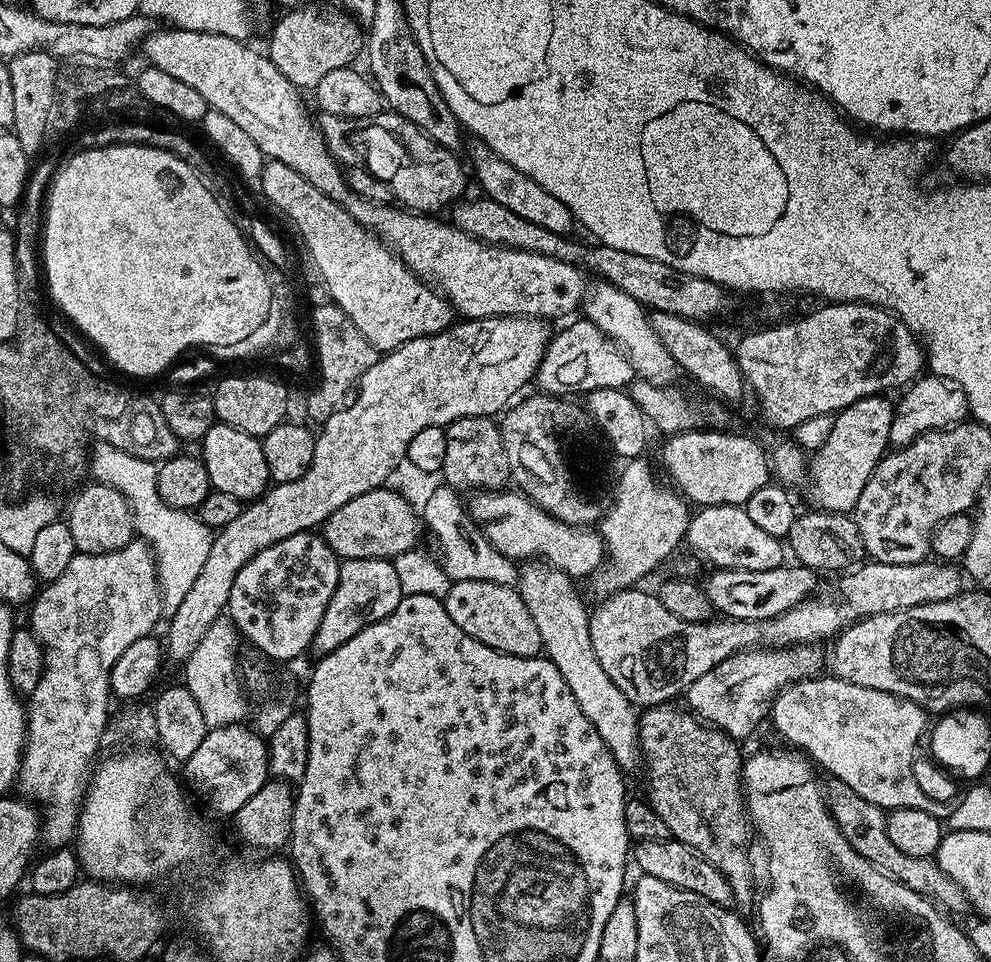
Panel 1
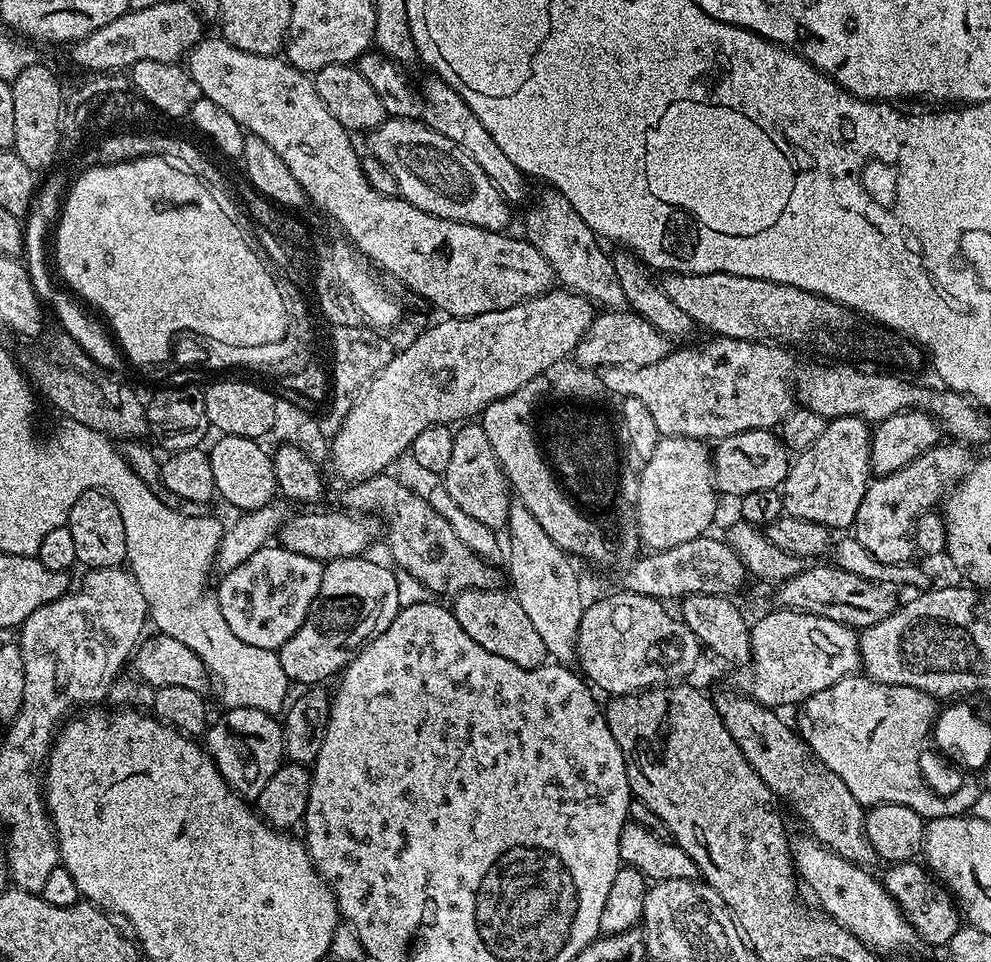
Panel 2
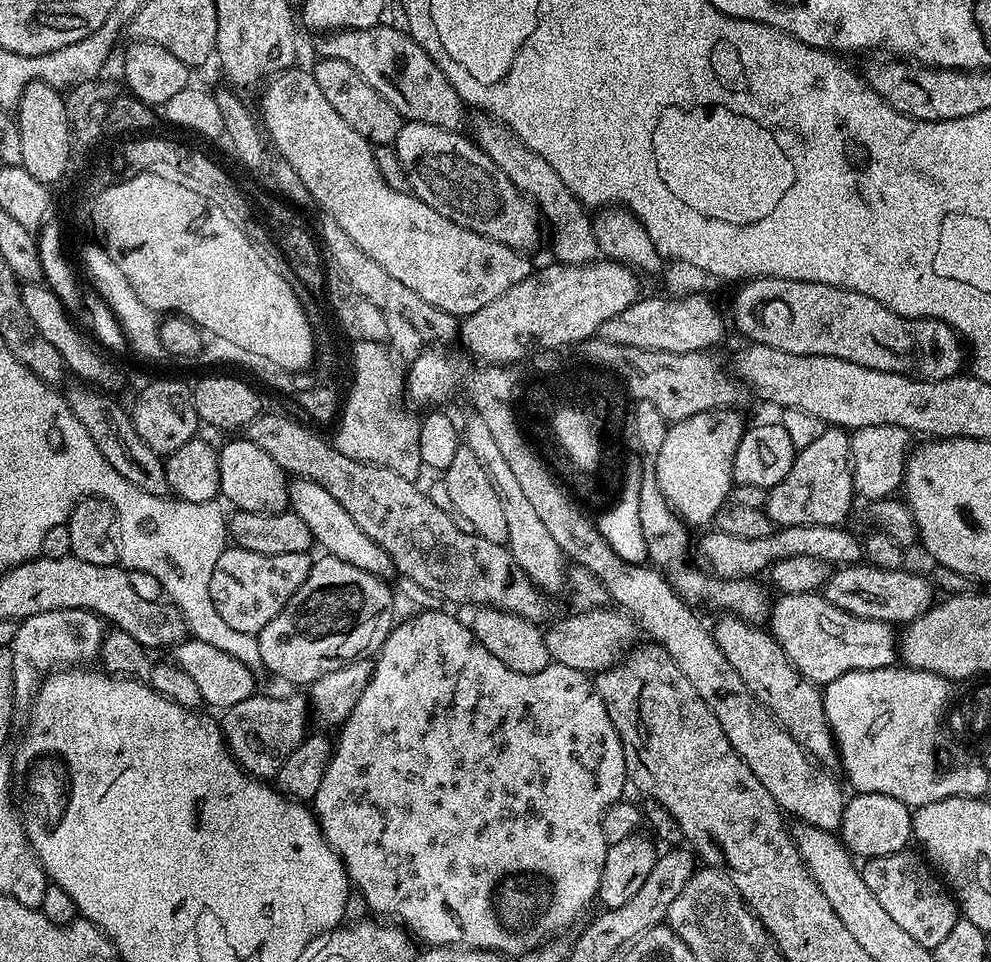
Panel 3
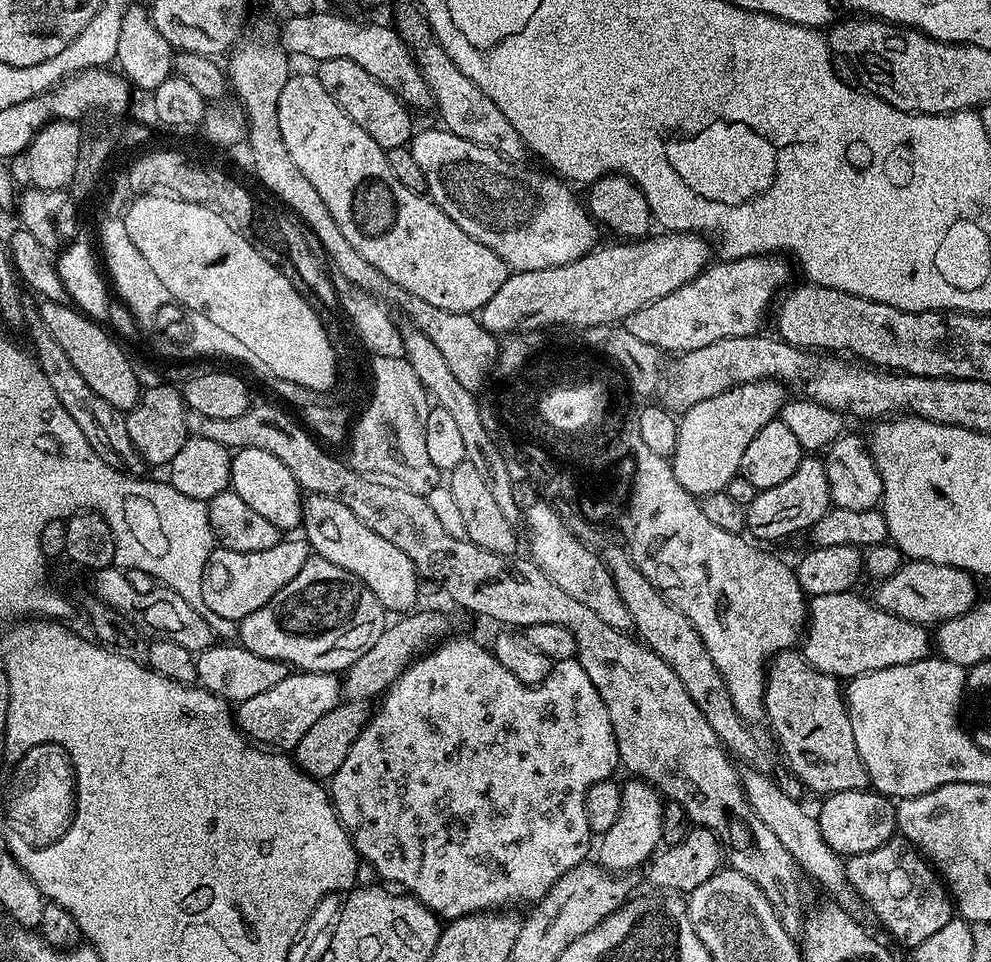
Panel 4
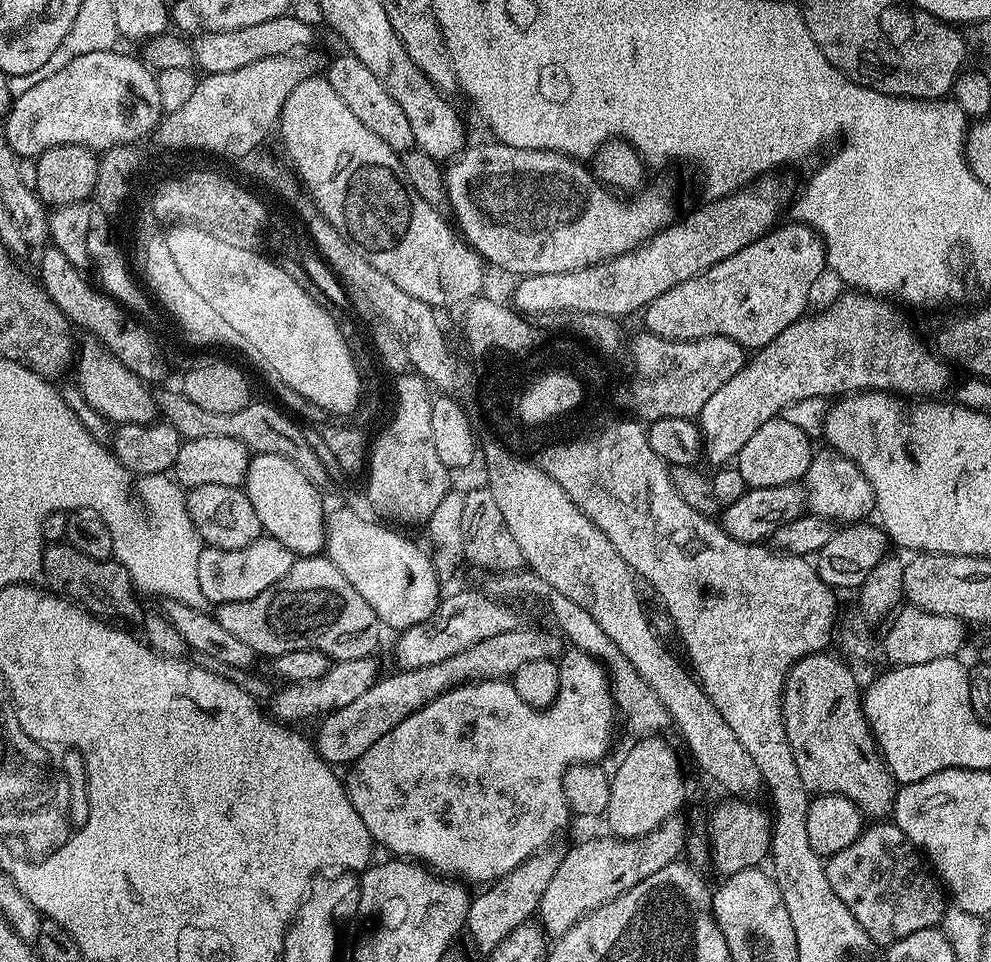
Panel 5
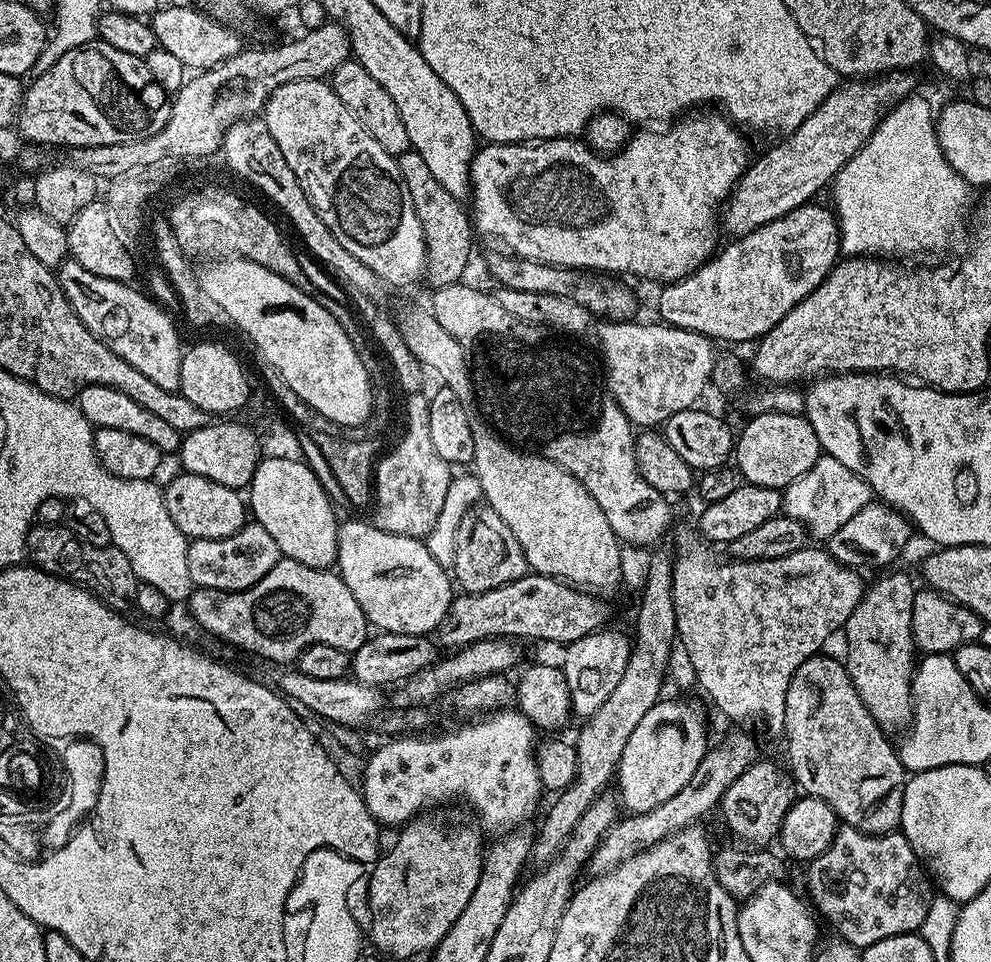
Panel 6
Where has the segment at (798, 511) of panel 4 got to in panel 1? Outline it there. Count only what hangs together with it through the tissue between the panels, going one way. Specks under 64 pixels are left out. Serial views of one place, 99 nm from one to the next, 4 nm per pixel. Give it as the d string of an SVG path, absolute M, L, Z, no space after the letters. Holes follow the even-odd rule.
M884 394L867 396L833 415L825 444L813 451L808 460L806 489L813 509L845 514L855 509L866 482L870 482L870 474L874 474L878 462L890 448L888 439L894 404L888 399Z

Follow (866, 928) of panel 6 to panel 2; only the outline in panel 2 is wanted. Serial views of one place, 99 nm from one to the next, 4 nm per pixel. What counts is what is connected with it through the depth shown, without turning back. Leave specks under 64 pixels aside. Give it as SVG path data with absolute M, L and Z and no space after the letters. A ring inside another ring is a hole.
M910 859L889 863L885 867L888 869L884 876L882 875L884 889L892 895L921 941L924 939L928 944L946 946L962 926L962 913L947 887L937 880L923 863L916 863L920 862Z

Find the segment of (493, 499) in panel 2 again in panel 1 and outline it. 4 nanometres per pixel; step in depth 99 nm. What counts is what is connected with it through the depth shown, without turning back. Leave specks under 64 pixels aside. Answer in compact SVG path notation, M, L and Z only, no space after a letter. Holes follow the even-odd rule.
M467 416L458 418L444 428L446 434L446 462L442 473L443 483L449 488L465 490L500 490L511 481L510 462L506 462L506 450L502 446L500 425L491 416Z

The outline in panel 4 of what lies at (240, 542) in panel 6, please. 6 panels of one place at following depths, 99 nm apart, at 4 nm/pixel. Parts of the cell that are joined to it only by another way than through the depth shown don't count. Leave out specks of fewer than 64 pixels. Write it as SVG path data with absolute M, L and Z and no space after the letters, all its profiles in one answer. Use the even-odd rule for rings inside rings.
M281 538L278 546L270 546L270 550L254 550L239 552L229 548L213 547L210 558L202 574L202 602L207 611L218 614L218 618L245 620L254 610L266 606L302 566L306 566L310 555L307 540L297 538L288 540Z

